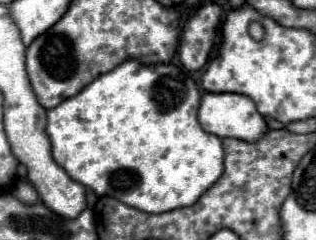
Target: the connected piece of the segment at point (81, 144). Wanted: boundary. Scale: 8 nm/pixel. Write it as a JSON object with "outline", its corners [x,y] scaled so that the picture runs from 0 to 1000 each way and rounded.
{"outline":[[[402,250],[389,267],[377,267],[370,283],[358,283],[351,300],[339,308],[320,308],[307,333],[294,333],[288,350],[275,350],[244,400],[225,400],[212,417],[199,417],[180,450],[161,450],[149,458],[149,567],[161,583],[161,608],[168,608],[168,658],[174,675],[237,750],[237,758],[256,758],[269,783],[288,783],[307,817],[351,817],[351,825],[370,825],[377,842],[415,858],[415,867],[434,867],[446,883],[472,883],[472,892],[509,892],[509,883],[535,883],[535,875],[554,875],[554,867],[585,867],[585,858],[611,858],[630,817],[668,783],[693,733],[706,725],[706,608],[699,608],[699,575],[680,567],[680,558],[655,558],[636,525],[630,525],[630,500],[623,500],[623,458],[630,458],[630,417],[636,417],[636,392],[630,392],[630,367],[623,350],[611,342],[611,325],[585,325],[560,283],[560,267],[497,267],[497,275],[446,275],[440,258],[427,250]]]}

